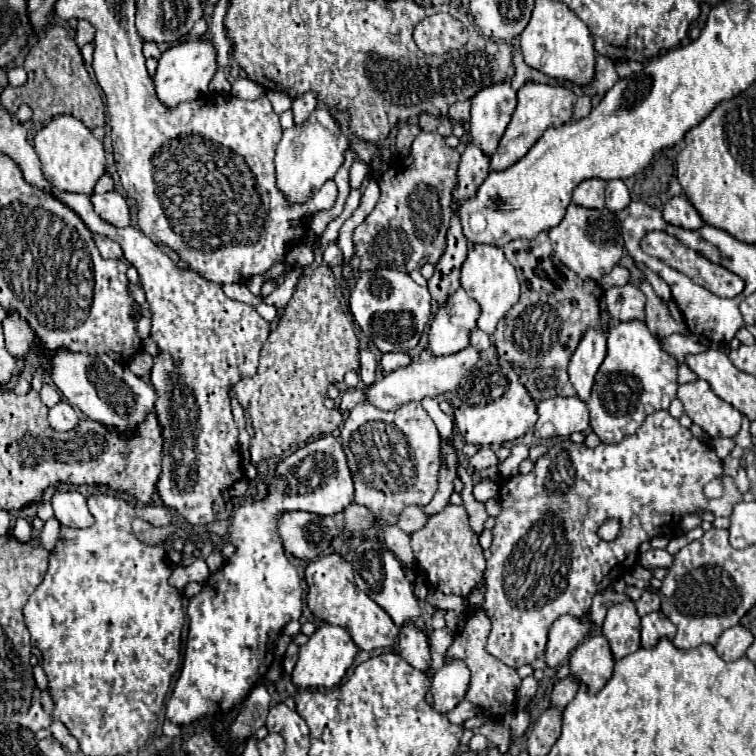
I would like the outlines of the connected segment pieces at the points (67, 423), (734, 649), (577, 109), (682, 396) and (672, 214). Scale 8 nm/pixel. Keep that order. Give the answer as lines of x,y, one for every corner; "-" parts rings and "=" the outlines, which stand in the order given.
60,401
58,405
54,405
50,409
50,425
56,431
70,431
76,427
78,423
78,413
74,411
72,405
68,405
68,401
=
734,625
720,635
716,643
716,651
724,661
736,661
744,657
752,641
754,641
754,635
744,625
=
582,95
582,97
576,101
576,105
574,105
574,115
572,115
572,119
574,119
574,121
584,119
584,117
590,113
590,109
592,109
592,105
590,105
590,97
=
698,379
694,383
680,385
678,399
684,403
684,411
692,423
700,425
710,437
738,435
742,415
732,405
716,397
706,381
=
676,195
672,197
666,205
664,205
664,219
672,225
680,225
684,229
698,229
704,225
702,217
698,215
698,211
694,209
694,205
688,201
688,197

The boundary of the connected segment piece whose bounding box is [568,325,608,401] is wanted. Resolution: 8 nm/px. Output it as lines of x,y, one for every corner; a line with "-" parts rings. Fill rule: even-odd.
606,325
588,327
570,359
570,381
582,401
591,395
594,375
606,357

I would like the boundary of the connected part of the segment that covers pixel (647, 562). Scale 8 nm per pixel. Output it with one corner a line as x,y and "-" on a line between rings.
650,549
640,555
640,565
654,569
654,567
668,567
672,563
672,555
666,549

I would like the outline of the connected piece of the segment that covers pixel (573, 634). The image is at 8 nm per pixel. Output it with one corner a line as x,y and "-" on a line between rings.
562,615
554,621
550,633
548,633
548,645
544,651
546,667
556,669
570,657
570,653
584,641
586,631
590,623
584,623
582,619
576,619
572,615

